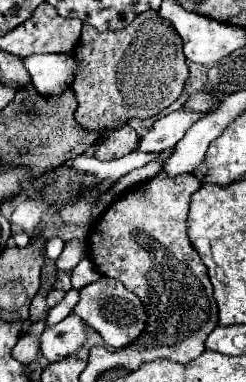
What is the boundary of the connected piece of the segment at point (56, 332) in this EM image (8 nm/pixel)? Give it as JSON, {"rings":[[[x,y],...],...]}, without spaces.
{"rings":[[[74,314],[66,316],[56,326],[50,326],[42,334],[40,352],[46,360],[58,362],[62,358],[72,356],[76,350],[82,348],[88,336],[88,326],[82,318],[76,318]]]}

